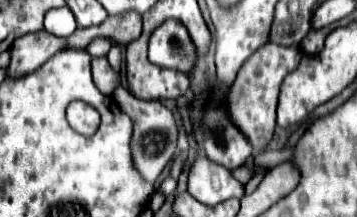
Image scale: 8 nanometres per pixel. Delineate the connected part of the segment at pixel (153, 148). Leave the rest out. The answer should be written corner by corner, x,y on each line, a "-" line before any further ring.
135,98
125,102
125,110
133,114
133,118
139,118
139,130
135,130
131,138
131,158
135,160
133,166
147,182
153,184
161,174
161,170
165,168
165,164
171,160
177,146
177,126
173,114
157,100
135,100

